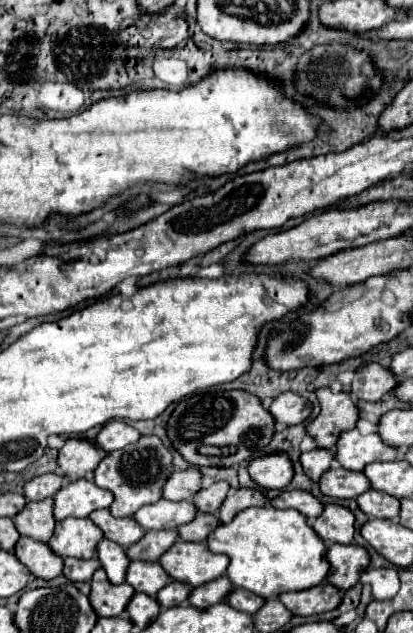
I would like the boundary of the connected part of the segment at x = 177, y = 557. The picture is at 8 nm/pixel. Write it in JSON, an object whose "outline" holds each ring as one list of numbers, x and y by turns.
{"outline":[[178,539,162,557,160,565,172,579,190,583,194,587,214,581,226,573,230,559,206,549,206,543,190,543]]}

